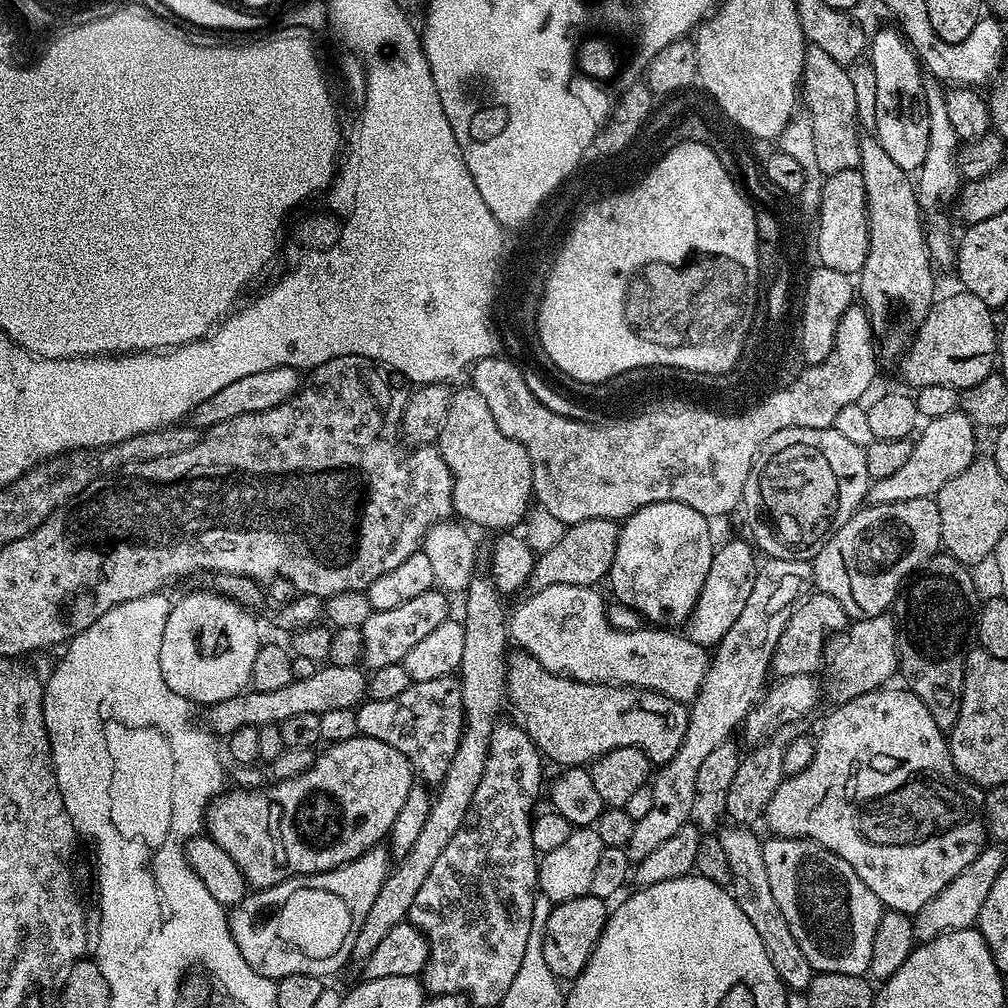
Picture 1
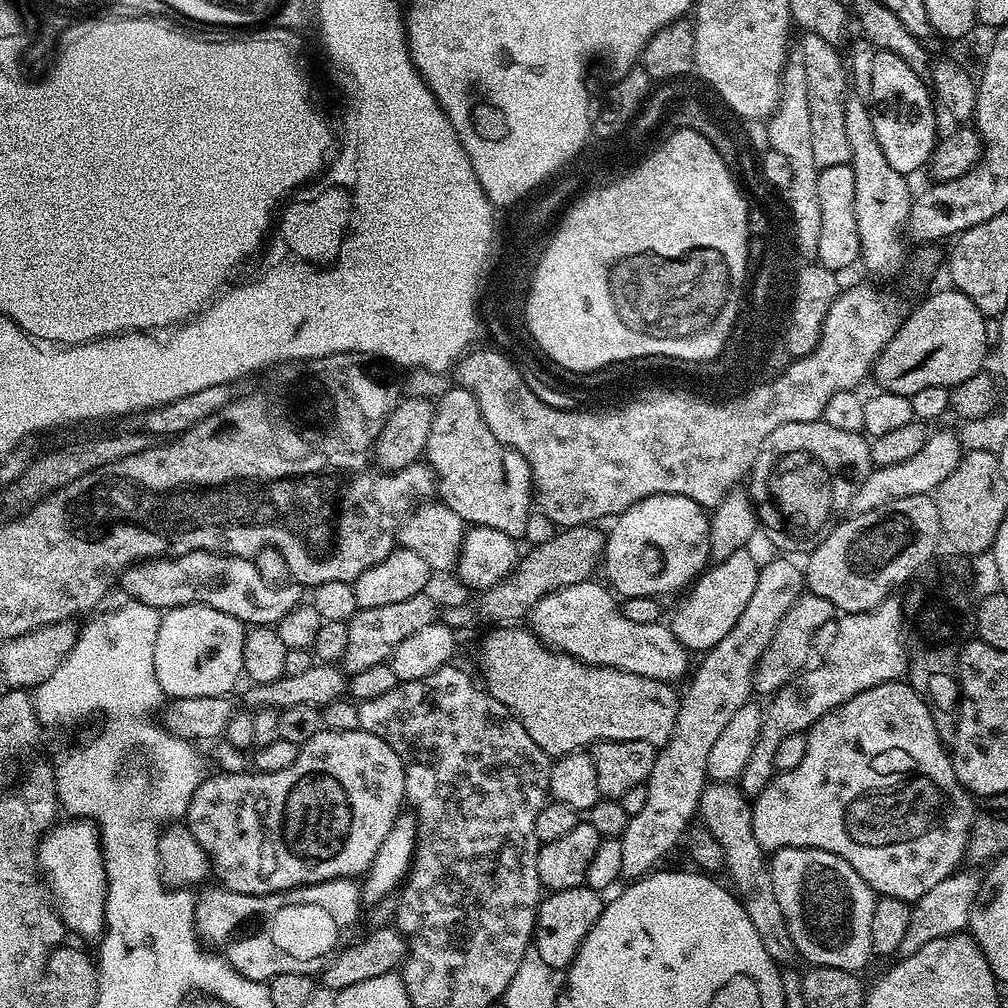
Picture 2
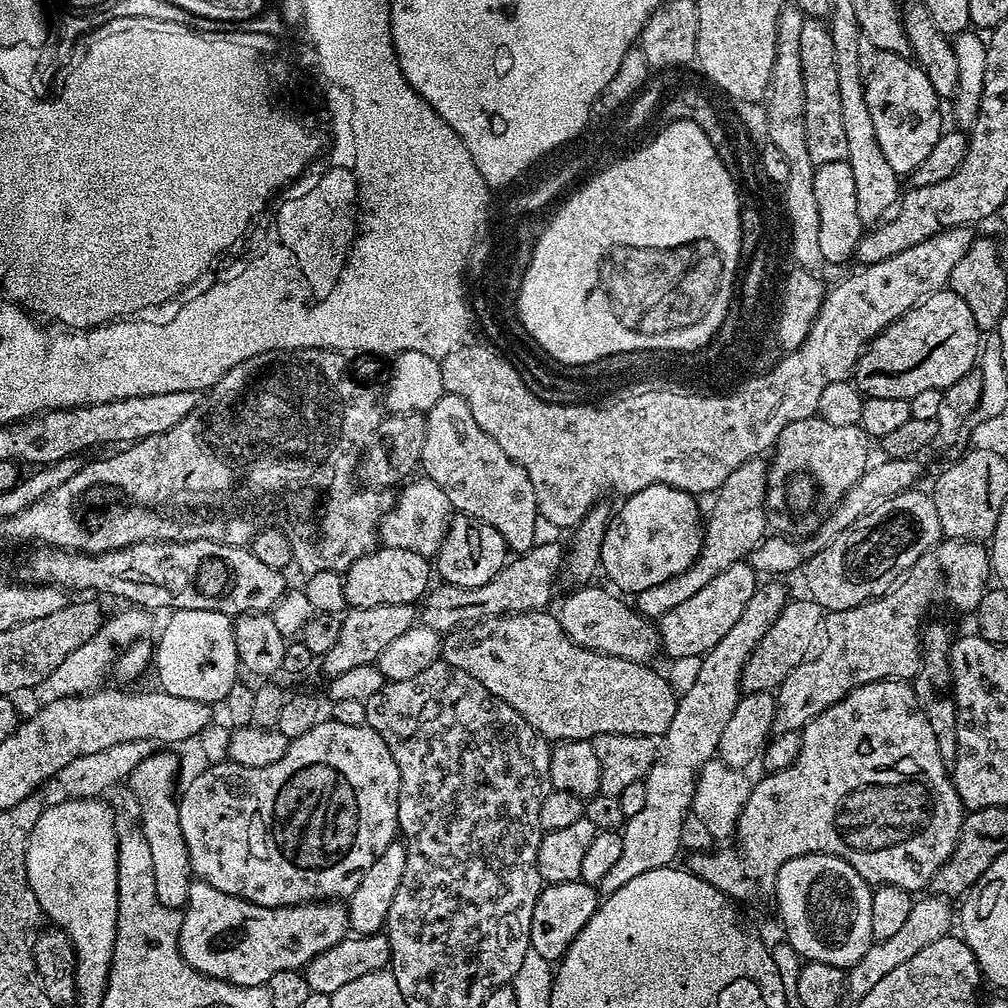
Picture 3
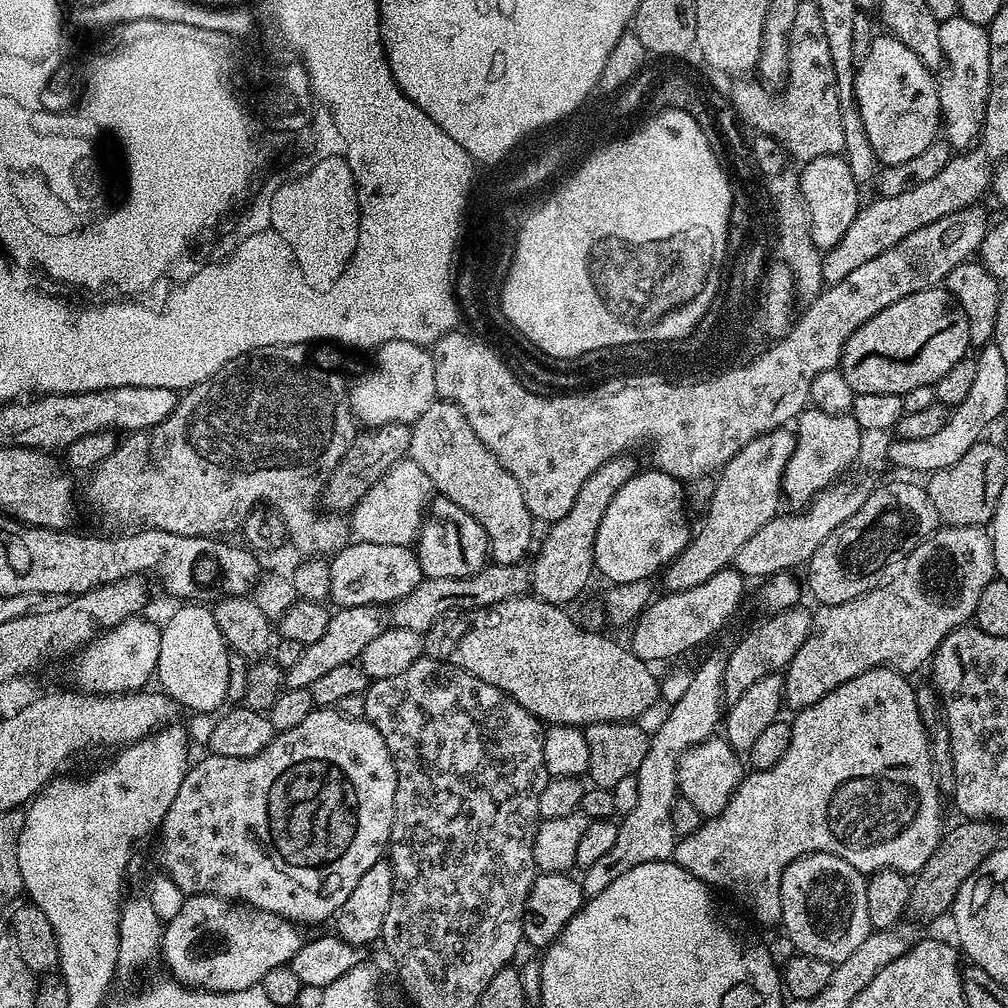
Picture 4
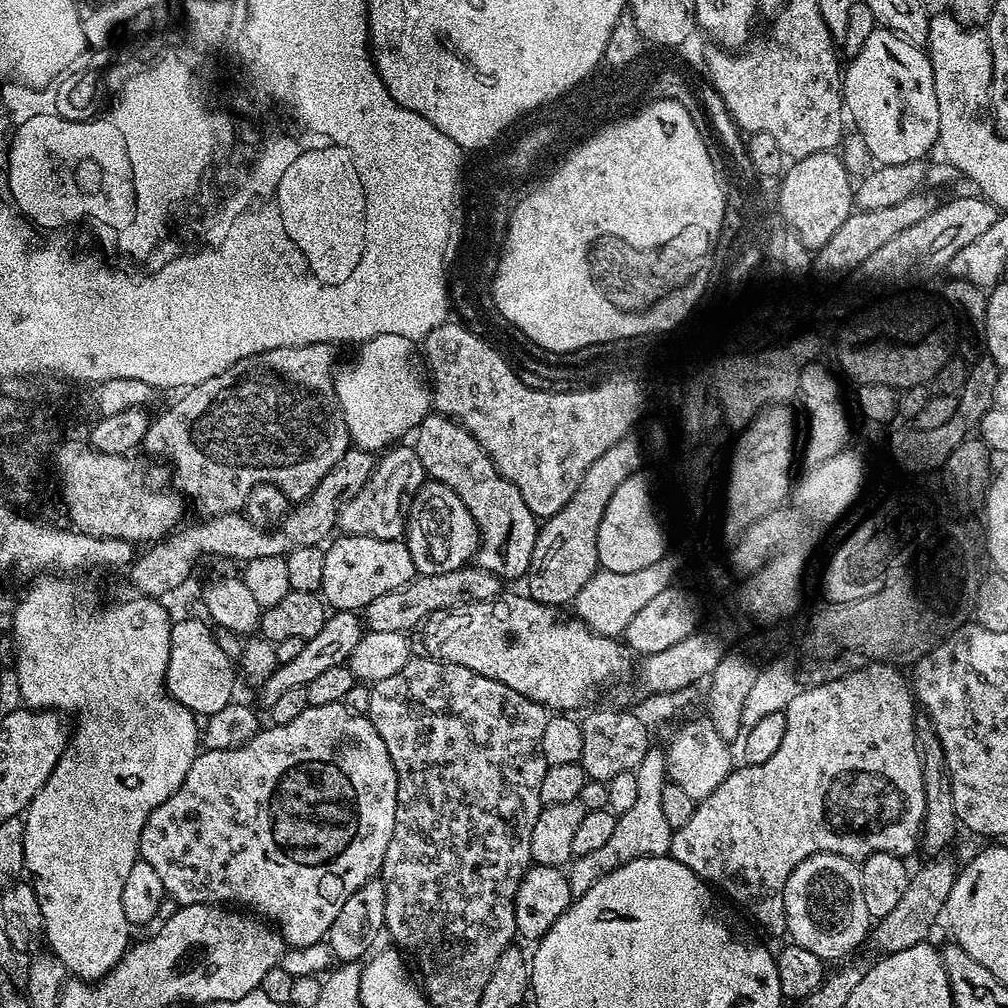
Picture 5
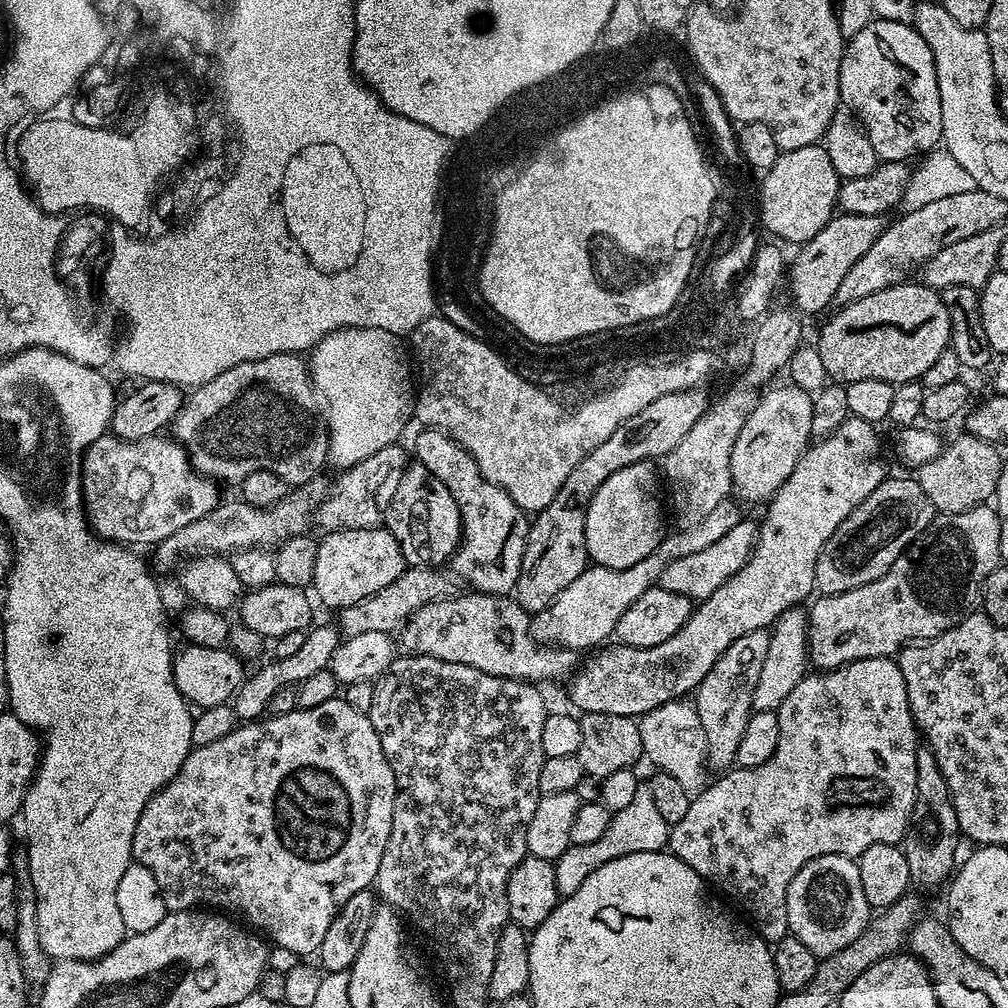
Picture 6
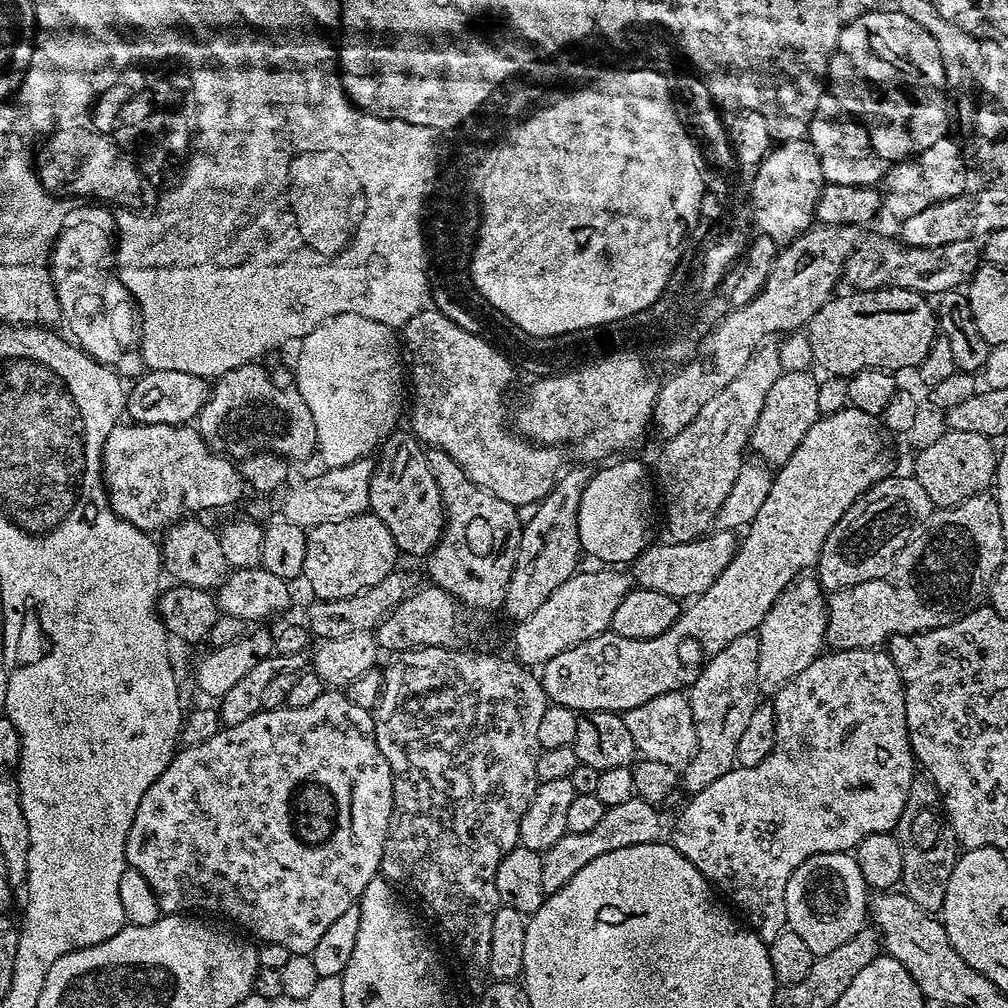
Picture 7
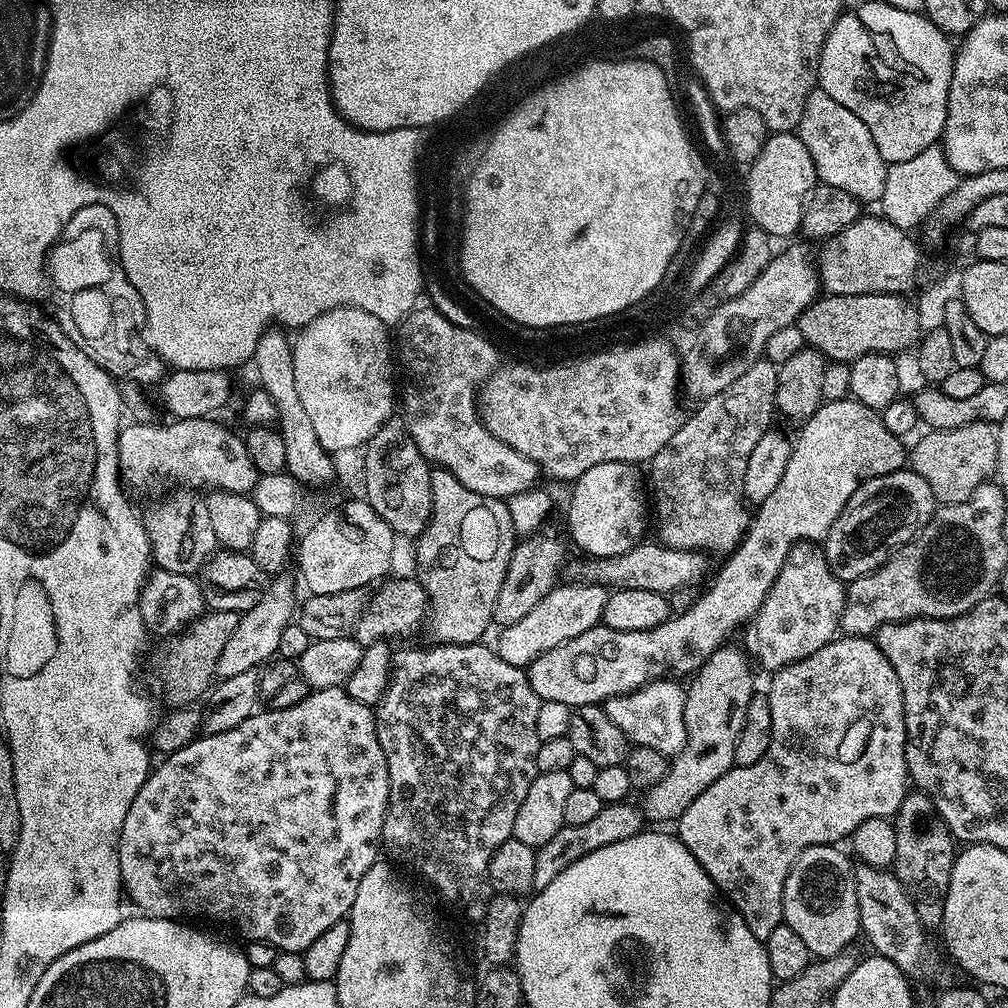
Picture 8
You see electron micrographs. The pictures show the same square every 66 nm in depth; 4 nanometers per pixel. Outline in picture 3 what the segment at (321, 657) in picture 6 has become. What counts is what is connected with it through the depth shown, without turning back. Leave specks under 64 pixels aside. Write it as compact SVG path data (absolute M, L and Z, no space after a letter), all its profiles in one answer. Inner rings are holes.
M387 604L386 606L362 606L348 608L340 620L340 633L334 646L326 650L322 657L325 677L331 678L351 670L354 666L366 666L376 663L382 650L394 642L394 638L406 634L406 630L414 627L418 620L418 612L410 604Z

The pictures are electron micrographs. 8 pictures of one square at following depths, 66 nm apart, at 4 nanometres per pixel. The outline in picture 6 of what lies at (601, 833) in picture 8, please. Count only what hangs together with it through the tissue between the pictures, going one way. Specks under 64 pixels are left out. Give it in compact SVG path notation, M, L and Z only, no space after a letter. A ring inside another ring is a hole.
M641 786L638 794L634 794L634 802L622 810L612 813L610 826L602 834L602 838L594 842L586 842L586 846L571 844L567 850L554 862L554 882L556 883L556 895L563 898L572 896L582 882L598 866L606 862L614 862L614 858L622 858L626 854L646 854L647 852L663 852L668 846L668 834L670 826L662 814L658 814L658 806L654 806L654 794L650 794L647 786Z

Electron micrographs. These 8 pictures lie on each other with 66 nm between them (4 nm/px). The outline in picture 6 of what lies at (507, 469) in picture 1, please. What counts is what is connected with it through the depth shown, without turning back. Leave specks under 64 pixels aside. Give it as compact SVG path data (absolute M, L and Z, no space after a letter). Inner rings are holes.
M424 428L417 434L415 459L422 466L426 466L426 470L430 470L430 474L434 474L434 478L438 478L442 486L446 486L446 490L460 507L460 545L452 555L450 568L453 568L472 587L469 589L473 593L486 596L508 596L515 589L518 574L522 570L522 558L526 550L530 527L529 517L504 490L494 486L485 478L478 470L474 458L457 440L452 440L437 428Z

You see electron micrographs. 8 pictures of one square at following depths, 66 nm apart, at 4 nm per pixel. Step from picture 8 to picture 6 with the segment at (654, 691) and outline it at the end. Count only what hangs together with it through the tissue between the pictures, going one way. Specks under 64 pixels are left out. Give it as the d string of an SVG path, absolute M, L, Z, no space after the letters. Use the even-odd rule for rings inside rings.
M683 699L671 700L639 717L644 756L659 771L670 774L690 794L705 787L704 768L708 759L708 739L702 730L702 718L698 718L696 705Z

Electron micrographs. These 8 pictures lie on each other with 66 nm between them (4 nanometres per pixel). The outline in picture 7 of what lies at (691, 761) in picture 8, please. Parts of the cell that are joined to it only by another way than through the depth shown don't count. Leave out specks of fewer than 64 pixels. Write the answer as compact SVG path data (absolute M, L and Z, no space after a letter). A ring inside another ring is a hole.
M759 635L743 636L734 638L726 650L714 654L710 662L698 674L691 688L687 689L686 695L688 705L692 707L692 717L696 723L696 743L698 745L696 753L688 761L682 772L682 788L688 791L688 794L700 792L710 782L722 778L736 764L736 751L738 750L738 738L746 731L746 726L750 722L750 714L754 714L756 705L761 703L762 693L760 683L758 682L758 658L760 657L760 638Z

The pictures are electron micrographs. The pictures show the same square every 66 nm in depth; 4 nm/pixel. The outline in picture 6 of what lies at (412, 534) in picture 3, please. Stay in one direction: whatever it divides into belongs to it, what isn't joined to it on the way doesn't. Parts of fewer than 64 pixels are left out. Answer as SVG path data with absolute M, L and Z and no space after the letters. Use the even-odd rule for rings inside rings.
M397 442L378 450L378 454L370 454L360 464L341 471L334 480L334 487L324 497L324 501L317 506L315 519L320 519L325 533L337 530L362 530L363 528L379 528L382 524L382 504L376 501L380 487L388 480L388 475L399 473L409 463L410 456L404 453L403 443Z

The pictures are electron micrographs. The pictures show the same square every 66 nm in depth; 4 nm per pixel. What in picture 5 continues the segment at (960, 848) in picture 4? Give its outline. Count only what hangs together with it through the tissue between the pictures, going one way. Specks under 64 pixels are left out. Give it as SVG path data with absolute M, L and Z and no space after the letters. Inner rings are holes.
M941 854L927 861L920 869L913 871L908 877L906 894L898 901L898 906L890 910L890 914L879 917L870 932L870 944L877 948L877 953L887 954L906 950L915 944L925 943L936 924L936 919L944 916L944 907L950 898L950 890L956 881L958 864Z

